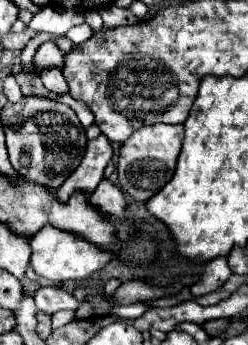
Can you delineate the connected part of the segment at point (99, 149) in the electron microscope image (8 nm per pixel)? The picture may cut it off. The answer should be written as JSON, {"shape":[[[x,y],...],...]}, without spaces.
{"shape":[[[100,134],[96,140],[90,140],[88,150],[86,150],[80,166],[56,190],[56,198],[58,200],[68,200],[72,190],[92,192],[98,186],[98,182],[102,180],[104,168],[110,164],[112,158],[114,158],[114,148],[112,148],[110,140],[104,134]]]}

